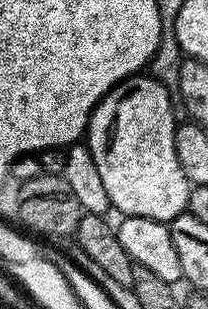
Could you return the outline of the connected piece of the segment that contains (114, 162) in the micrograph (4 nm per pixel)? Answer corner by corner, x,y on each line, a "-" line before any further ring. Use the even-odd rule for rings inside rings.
134,75
114,87
89,116
87,144
95,159
95,167
99,167
99,176
103,179
110,206
126,217
146,217
168,223
186,212
191,186
175,155
178,122
173,121
173,105
175,109
174,98
153,76

